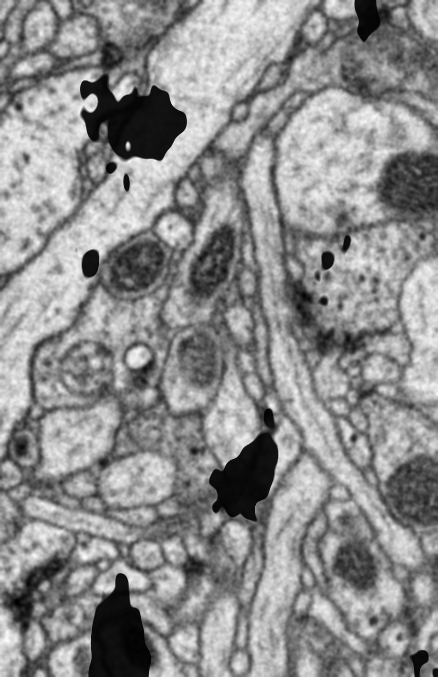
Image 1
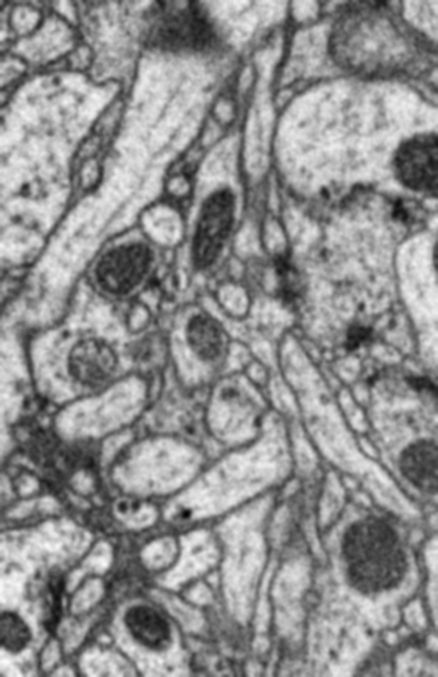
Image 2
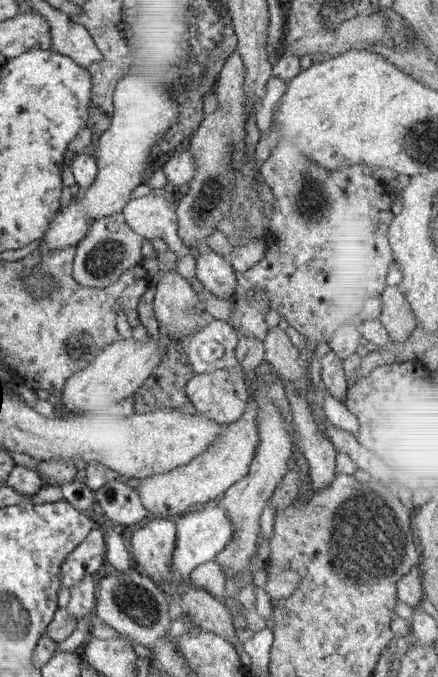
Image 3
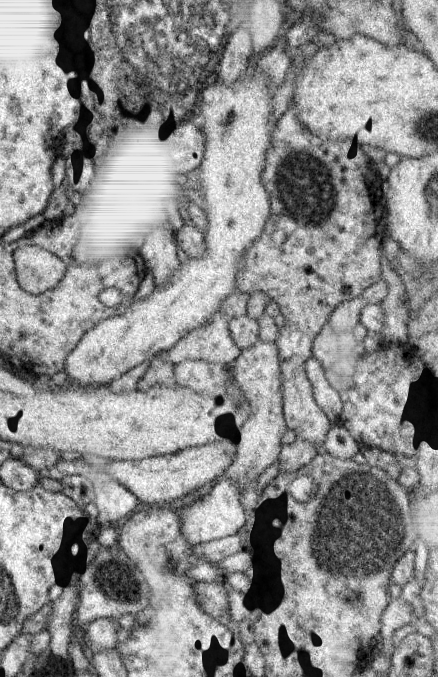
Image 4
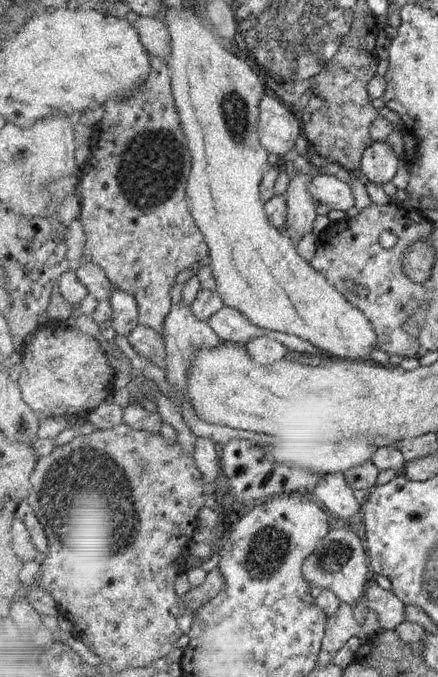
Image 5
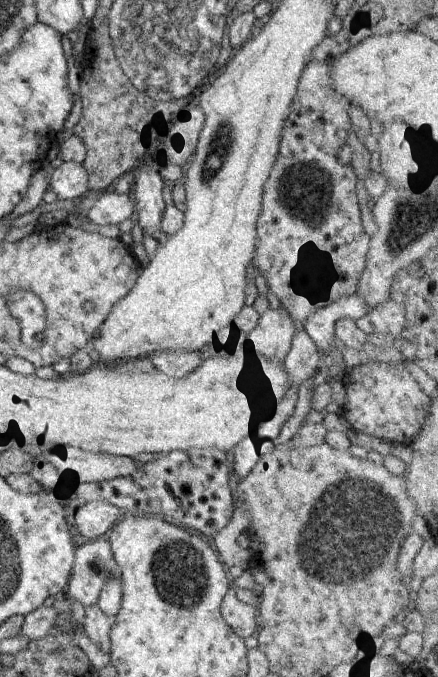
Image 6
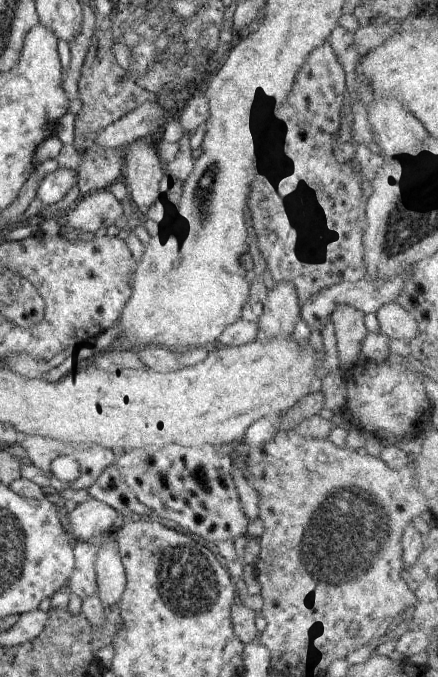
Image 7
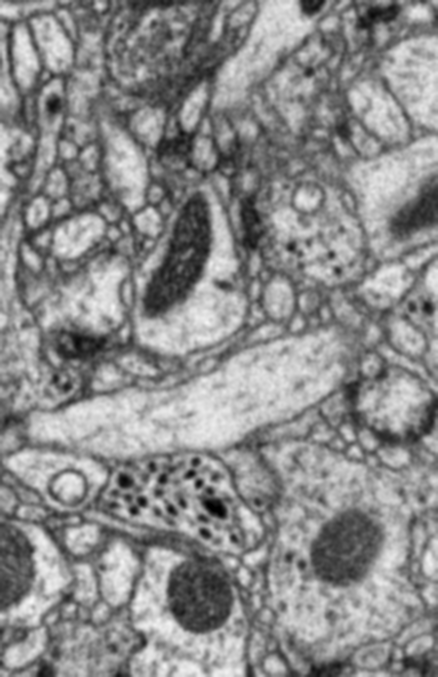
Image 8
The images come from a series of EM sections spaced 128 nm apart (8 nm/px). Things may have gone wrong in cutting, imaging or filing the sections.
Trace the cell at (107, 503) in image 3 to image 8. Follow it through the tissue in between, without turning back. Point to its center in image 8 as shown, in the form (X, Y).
(79, 541)

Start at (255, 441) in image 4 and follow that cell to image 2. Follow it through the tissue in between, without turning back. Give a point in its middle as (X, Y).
(242, 537)

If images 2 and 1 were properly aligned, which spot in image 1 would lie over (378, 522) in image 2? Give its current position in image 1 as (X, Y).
(361, 536)

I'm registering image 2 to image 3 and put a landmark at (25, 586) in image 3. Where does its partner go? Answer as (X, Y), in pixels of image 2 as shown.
(23, 598)

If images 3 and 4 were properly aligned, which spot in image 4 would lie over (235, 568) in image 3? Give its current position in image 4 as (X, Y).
(232, 554)

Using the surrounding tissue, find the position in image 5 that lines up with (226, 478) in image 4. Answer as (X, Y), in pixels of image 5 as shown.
(218, 457)

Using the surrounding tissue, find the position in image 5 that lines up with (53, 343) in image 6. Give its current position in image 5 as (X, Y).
(397, 330)

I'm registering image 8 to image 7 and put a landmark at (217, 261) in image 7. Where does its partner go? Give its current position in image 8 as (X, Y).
(211, 274)

